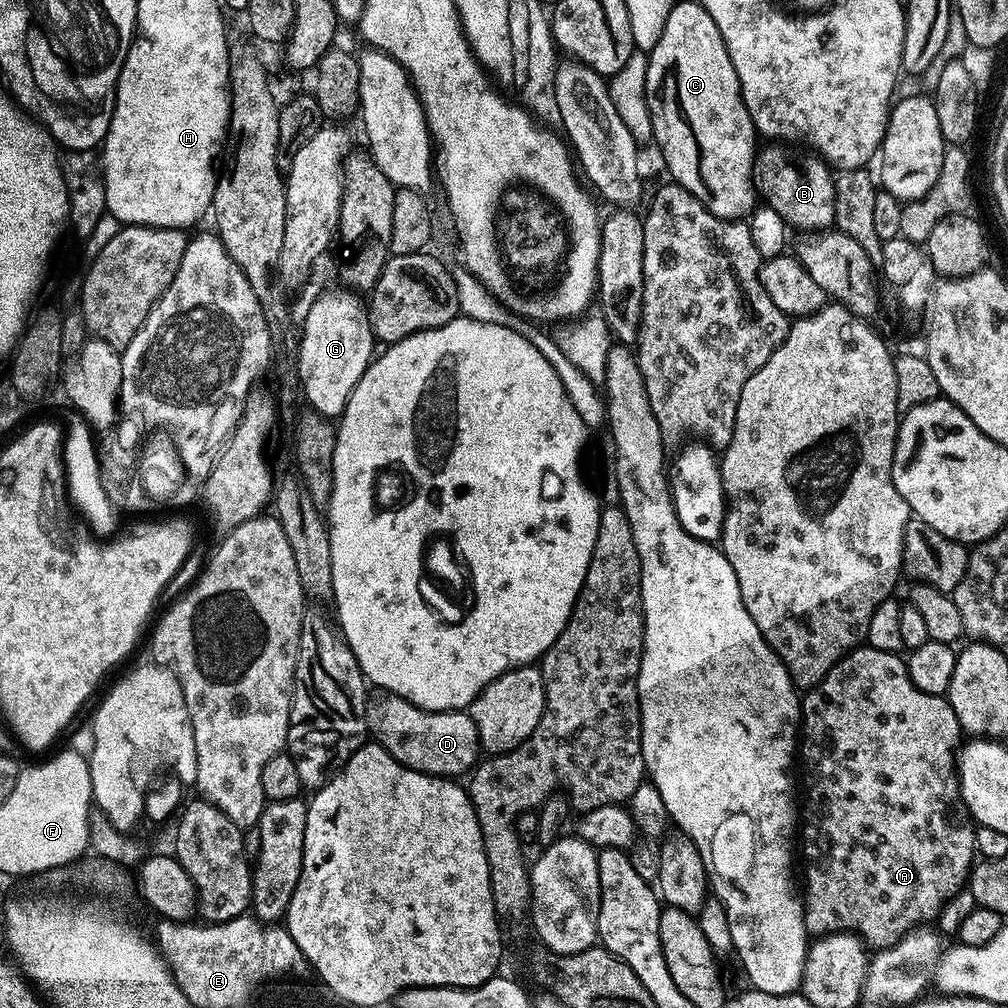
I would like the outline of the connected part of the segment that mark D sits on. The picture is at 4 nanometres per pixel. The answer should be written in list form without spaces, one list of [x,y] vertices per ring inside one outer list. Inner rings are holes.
[[[371,687],[365,695],[364,717],[369,735],[400,764],[441,778],[465,774],[477,763],[477,726],[465,711],[428,712],[385,688]]]

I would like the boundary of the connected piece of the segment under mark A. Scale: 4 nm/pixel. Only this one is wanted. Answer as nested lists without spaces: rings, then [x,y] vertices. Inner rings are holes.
[[[857,646],[852,649],[848,655],[842,657],[837,664],[822,678],[822,682],[816,685],[803,697],[802,700],[802,756],[804,752],[804,764],[808,767],[808,801],[805,802],[804,808],[808,811],[808,825],[804,828],[804,876],[808,879],[808,885],[803,885],[802,899],[804,901],[804,926],[806,930],[816,938],[825,934],[833,934],[835,932],[850,932],[860,937],[869,949],[879,950],[890,947],[892,944],[898,943],[908,932],[919,929],[921,926],[928,926],[939,917],[943,911],[945,904],[952,899],[957,892],[965,887],[966,881],[972,871],[972,865],[977,859],[976,851],[976,829],[977,825],[973,821],[973,816],[968,812],[967,804],[963,800],[960,792],[960,777],[957,771],[958,752],[961,747],[962,729],[958,718],[954,714],[954,710],[950,706],[950,702],[944,696],[935,696],[934,694],[926,694],[922,690],[918,690],[918,686],[912,684],[912,679],[908,673],[908,665],[895,652],[887,652],[886,650],[878,650],[867,646]]]

